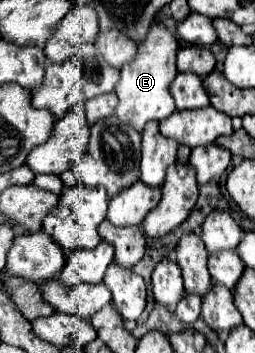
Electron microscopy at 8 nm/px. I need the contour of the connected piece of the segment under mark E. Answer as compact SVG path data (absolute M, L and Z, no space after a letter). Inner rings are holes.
M151 25L145 41L137 49L137 57L133 59L133 63L121 69L121 79L115 87L115 93L119 97L117 117L125 125L131 125L135 131L141 133L147 121L151 119L159 121L163 117L169 117L175 111L175 101L169 93L169 87L177 75L175 55L177 55L177 43L173 35L163 25Z

